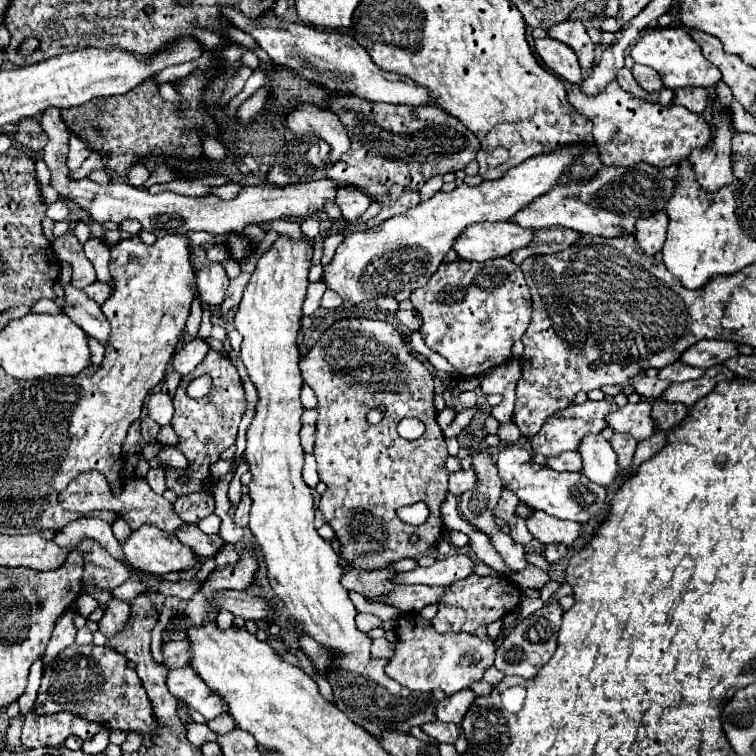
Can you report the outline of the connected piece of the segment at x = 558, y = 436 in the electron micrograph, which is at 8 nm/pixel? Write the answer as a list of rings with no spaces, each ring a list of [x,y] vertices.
[[[586,401],[584,405],[574,405],[572,403],[564,411],[552,415],[550,419],[546,419],[540,433],[532,437],[534,453],[544,455],[544,457],[554,457],[554,455],[560,455],[564,451],[578,451],[580,441],[586,435],[598,435],[608,427],[606,425],[606,415],[608,413],[610,413],[608,411],[608,401]]]

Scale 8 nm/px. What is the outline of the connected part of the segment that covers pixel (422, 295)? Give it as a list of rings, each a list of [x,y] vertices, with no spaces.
[[[510,257],[486,263],[466,259],[442,263],[430,281],[410,295],[410,301],[422,317],[424,343],[446,357],[464,377],[478,377],[502,365],[510,357],[512,343],[526,333],[532,315],[528,285]]]

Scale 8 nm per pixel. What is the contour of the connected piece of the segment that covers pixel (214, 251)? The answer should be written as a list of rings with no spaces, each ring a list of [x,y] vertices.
[[[216,245],[216,247],[208,249],[206,253],[208,253],[208,259],[214,261],[214,263],[224,263],[224,261],[230,257],[230,255],[228,255],[228,249],[226,249],[224,245]]]

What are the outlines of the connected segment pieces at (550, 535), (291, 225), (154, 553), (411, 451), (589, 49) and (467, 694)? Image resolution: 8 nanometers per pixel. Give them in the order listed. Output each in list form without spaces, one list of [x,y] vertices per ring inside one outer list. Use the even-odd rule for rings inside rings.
[[[534,511],[532,519],[526,521],[528,531],[542,543],[564,543],[572,547],[576,539],[582,537],[582,525],[574,521],[562,521],[552,515],[546,515],[544,511]]]
[[[277,219],[262,223],[264,231],[274,230],[282,235],[289,235],[291,239],[301,239],[303,237],[300,225],[297,222],[291,222],[285,219]]]
[[[152,525],[134,529],[130,537],[122,541],[122,551],[134,569],[154,575],[184,571],[196,565],[196,555],[190,547],[182,545],[176,535],[164,533]]]
[[[342,319],[326,329],[320,341],[310,349],[310,353],[300,359],[300,371],[302,379],[314,389],[318,399],[314,457],[318,463],[320,481],[326,483],[326,491],[320,497],[318,511],[336,533],[340,557],[348,561],[352,569],[376,571],[392,567],[404,557],[416,559],[430,551],[442,539],[444,523],[440,515],[440,505],[448,495],[450,475],[450,471],[444,467],[448,451],[444,443],[444,433],[436,423],[436,407],[432,403],[434,375],[430,373],[430,369],[406,351],[402,337],[392,323],[380,319]],[[372,407],[384,411],[384,419],[378,425],[370,425],[366,421],[366,415]],[[404,417],[418,417],[426,425],[424,437],[416,441],[406,441],[398,437],[396,425]],[[418,501],[424,501],[430,507],[430,519],[418,527],[400,521],[396,509]],[[412,533],[420,535],[420,541],[414,545],[408,541]]]
[[[568,19],[568,21],[560,23],[558,27],[552,27],[552,29],[548,31],[548,35],[550,35],[552,39],[558,39],[558,41],[566,43],[568,47],[572,47],[574,53],[578,55],[578,61],[580,61],[580,67],[582,67],[582,69],[592,69],[592,67],[594,67],[594,63],[596,63],[596,61],[594,61],[594,59],[596,59],[596,53],[594,53],[596,45],[594,45],[592,39],[588,37],[588,33],[586,33],[582,21],[572,21],[572,19]]]
[[[462,689],[456,695],[450,695],[442,699],[436,707],[436,717],[438,721],[444,723],[462,723],[470,703],[474,703],[474,697],[478,697],[472,689]]]

